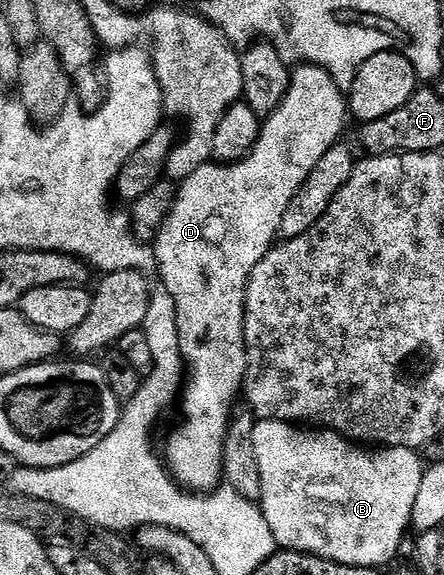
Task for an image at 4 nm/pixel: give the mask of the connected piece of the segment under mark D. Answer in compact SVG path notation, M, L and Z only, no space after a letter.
M299 65L291 72L290 86L276 111L270 117L265 118L262 123L262 133L258 136L256 147L249 153L244 160L236 161L233 165L220 165L217 163L207 163L200 167L200 171L192 171L188 179L184 179L178 185L176 203L160 231L157 241L153 242L154 259L156 270L162 276L160 281L161 288L166 290L168 295L176 303L176 323L178 324L178 334L180 335L180 351L182 352L182 363L184 366L184 388L180 394L180 406L182 405L182 425L174 429L174 434L166 441L166 453L164 460L179 486L185 487L190 491L210 491L223 480L222 475L222 452L224 451L224 441L228 435L228 423L236 412L236 406L244 393L246 384L246 343L243 341L244 335L244 315L246 314L246 288L250 282L252 271L256 271L256 263L268 255L268 251L274 248L280 237L280 219L284 219L284 211L288 211L288 203L296 199L296 191L316 171L316 163L328 155L328 151L333 145L339 144L343 140L342 128L348 122L348 97L344 90L324 71L319 65Z

